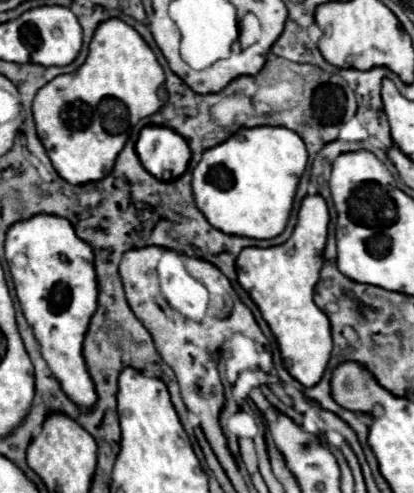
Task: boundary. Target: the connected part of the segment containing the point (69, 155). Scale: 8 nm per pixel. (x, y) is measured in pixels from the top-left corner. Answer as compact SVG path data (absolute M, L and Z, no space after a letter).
M111 17L99 23L89 43L89 55L85 63L75 73L59 75L37 91L33 101L33 121L37 135L59 177L71 185L85 185L95 183L111 173L115 159L129 137L129 129L139 119L159 111L165 101L165 73L155 53L131 25L117 17Z

